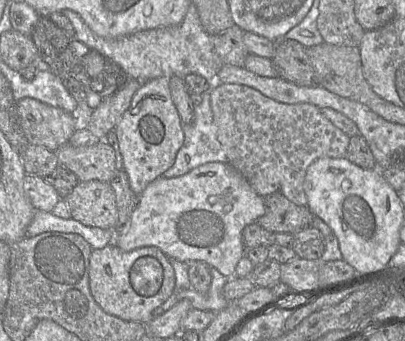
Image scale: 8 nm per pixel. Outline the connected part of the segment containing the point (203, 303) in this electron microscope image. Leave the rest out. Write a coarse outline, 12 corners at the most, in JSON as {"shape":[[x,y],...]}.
{"shape":[[209,266],[212,282],[206,295],[192,288],[177,291],[193,308],[219,312],[228,278]]}

